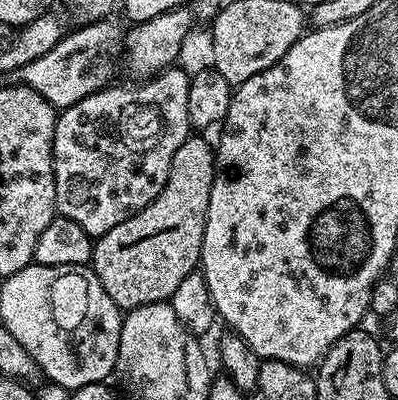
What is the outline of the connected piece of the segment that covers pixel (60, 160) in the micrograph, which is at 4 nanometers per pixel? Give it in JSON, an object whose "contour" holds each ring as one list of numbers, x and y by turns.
{"contour":[[179,68,165,69,154,77,131,83,135,85,104,87,56,116,51,152,54,212,85,227,92,239,105,236,110,229,117,227,117,223,141,212,146,205,153,203,153,199,157,199,157,195,161,195,161,187,165,187,165,179,169,179,169,163,173,163,177,147,192,136,193,126,189,119,191,79,188,70]]}

